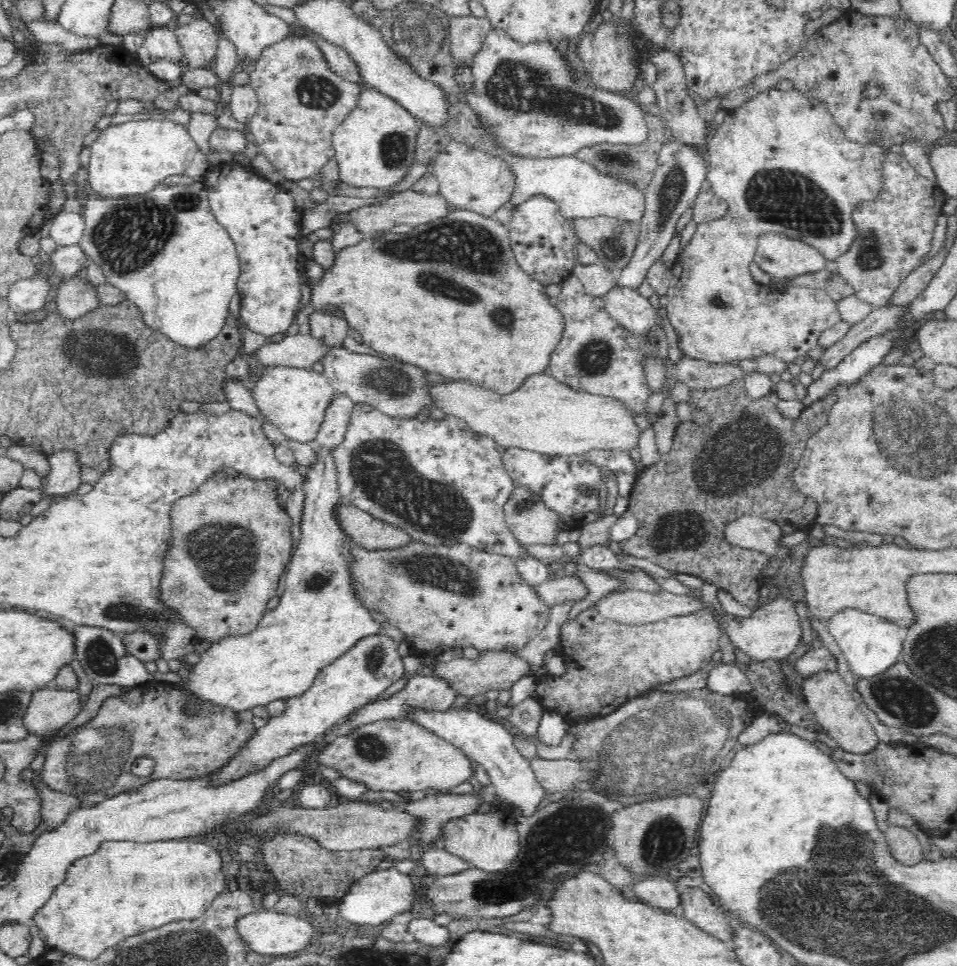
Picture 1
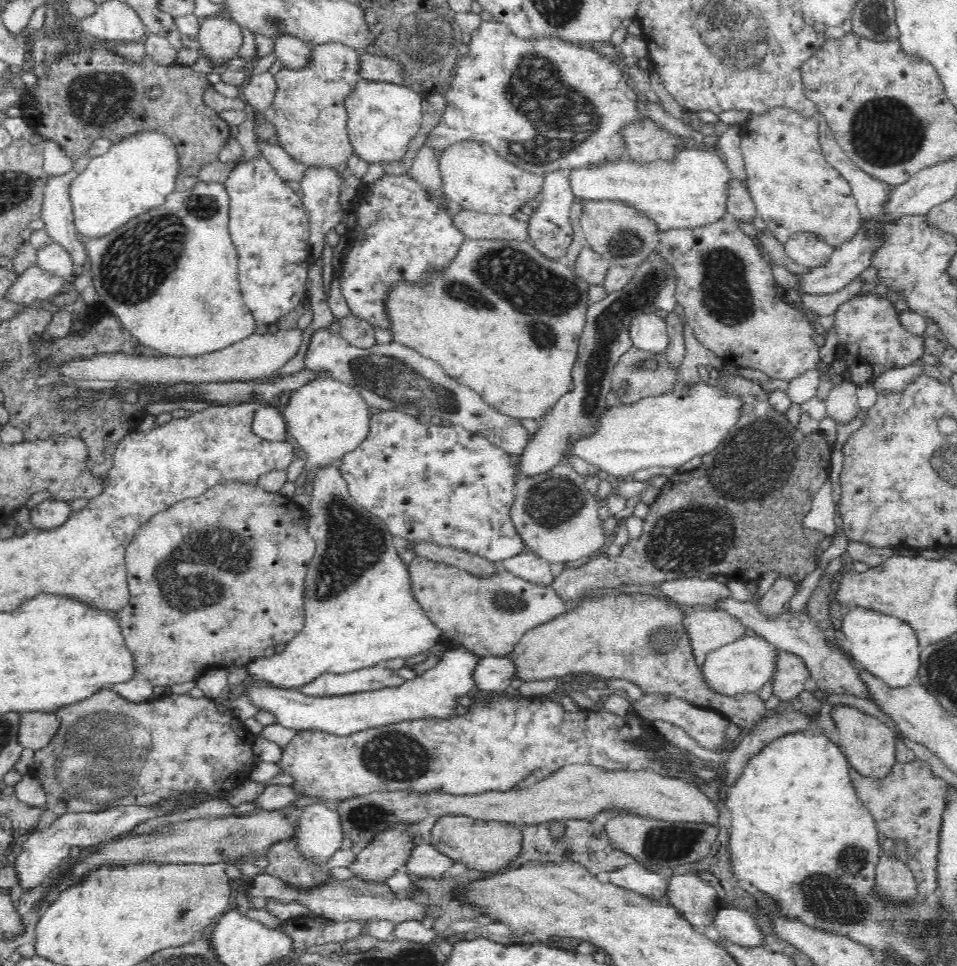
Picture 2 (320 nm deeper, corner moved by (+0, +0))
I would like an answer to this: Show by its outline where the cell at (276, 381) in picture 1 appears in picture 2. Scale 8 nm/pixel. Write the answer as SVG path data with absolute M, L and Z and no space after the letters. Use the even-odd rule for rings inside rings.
M321 375L312 377L303 385L291 389L288 394L290 398L288 398L288 404L284 406L281 416L285 419L291 441L306 451L306 455L308 455L307 468L312 470L323 465L339 463L342 455L358 446L366 438L372 410L366 405L359 392L356 392L349 384L331 376Z

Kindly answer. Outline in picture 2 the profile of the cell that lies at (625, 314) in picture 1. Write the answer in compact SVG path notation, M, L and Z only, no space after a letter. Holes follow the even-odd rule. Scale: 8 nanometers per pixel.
M645 312L630 319L629 335L633 345L643 351L661 353L669 343L667 324L656 312Z

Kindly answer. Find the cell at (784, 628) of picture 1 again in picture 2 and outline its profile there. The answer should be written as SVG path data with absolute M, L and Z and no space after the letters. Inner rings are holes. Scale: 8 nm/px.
M744 633L736 640L711 650L705 658L701 671L708 685L722 694L758 693L774 675L778 664L778 652L779 648L770 641Z

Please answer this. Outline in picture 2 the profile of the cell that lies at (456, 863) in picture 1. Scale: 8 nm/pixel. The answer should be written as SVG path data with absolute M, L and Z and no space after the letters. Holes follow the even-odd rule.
M416 832L416 848L406 862L405 870L418 877L438 876L446 872L455 861L452 857L441 853L433 844L426 844L424 839L420 833Z

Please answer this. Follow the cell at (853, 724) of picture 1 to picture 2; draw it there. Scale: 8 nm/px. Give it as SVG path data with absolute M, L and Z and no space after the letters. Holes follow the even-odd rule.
M846 704L832 705L827 714L838 731L837 746L845 754L850 767L862 776L884 776L895 760L895 739L892 730L872 714L867 714Z

